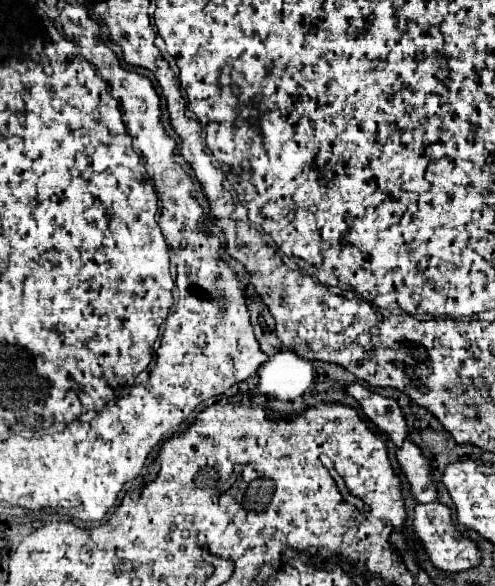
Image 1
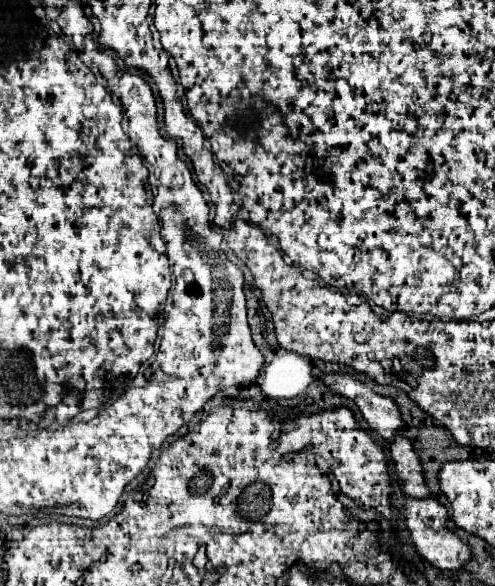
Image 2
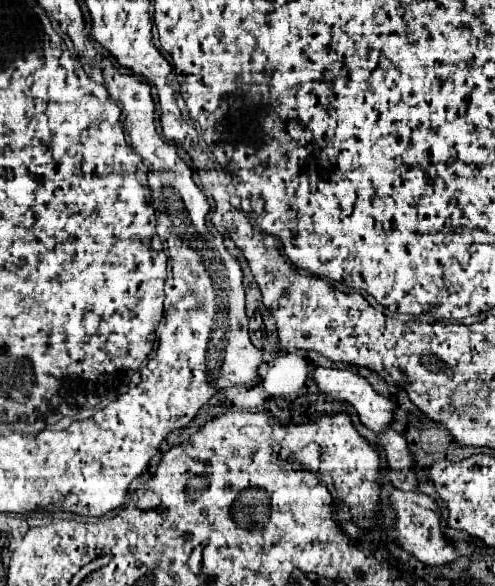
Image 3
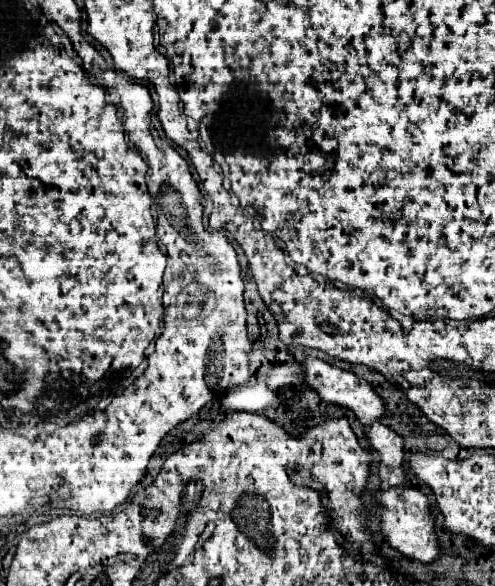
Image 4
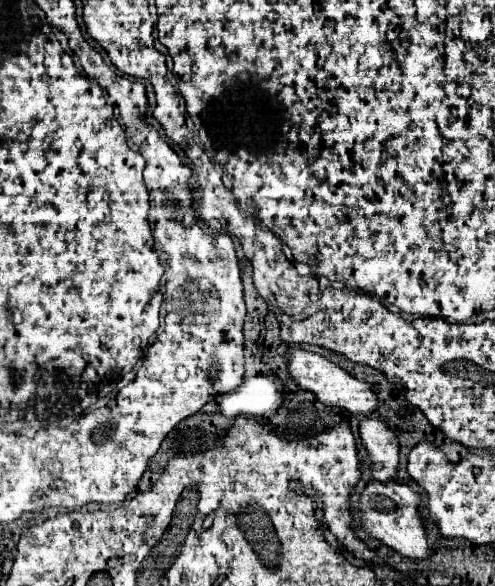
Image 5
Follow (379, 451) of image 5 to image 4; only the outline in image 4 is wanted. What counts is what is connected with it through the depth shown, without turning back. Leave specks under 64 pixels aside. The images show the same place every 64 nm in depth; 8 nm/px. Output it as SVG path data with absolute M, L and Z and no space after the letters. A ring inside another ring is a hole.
M380 422L366 426L366 438L372 450L376 450L380 456L380 472L378 472L380 480L390 486L404 484L402 438Z

